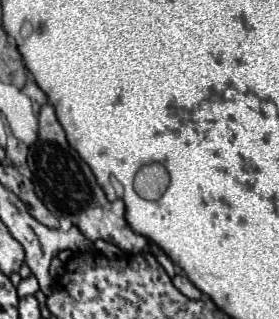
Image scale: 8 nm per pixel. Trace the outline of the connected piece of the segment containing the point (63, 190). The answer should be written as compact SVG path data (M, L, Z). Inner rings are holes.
M45 104L41 108L39 138L29 148L27 164L29 164L29 170L33 174L35 192L43 200L43 204L55 216L69 218L73 222L73 226L77 226L79 232L87 240L91 240L91 242L95 242L95 240L111 242L111 244L119 246L123 252L127 252L127 254L137 254L137 252L145 250L147 238L135 234L125 222L125 204L123 204L123 200L109 202L105 198L105 192L97 184L91 168L69 146L69 142L65 138L65 132L63 132L61 124L57 122L55 110L49 104Z

